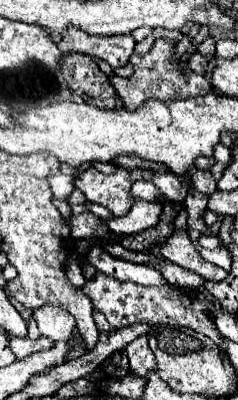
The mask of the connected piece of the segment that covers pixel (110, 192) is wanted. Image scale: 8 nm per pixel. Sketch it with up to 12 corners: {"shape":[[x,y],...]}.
{"shape":[[88,168],[76,186],[90,202],[124,216],[136,200],[130,172],[110,176]]}

